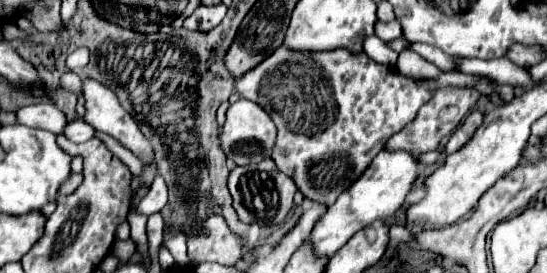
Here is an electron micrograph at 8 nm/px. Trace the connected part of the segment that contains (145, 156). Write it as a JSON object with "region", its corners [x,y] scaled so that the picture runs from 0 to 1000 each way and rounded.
{"region":[[[155,286],[152,293],[152,359],[155,359],[155,425],[152,425],[152,440],[163,447],[166,462],[174,462],[174,476],[192,484],[192,491],[203,491],[207,505],[214,505],[229,542],[236,542],[261,593],[261,652],[258,659],[254,652],[243,652],[243,667],[239,667],[243,703],[254,689],[258,667],[265,667],[269,681],[276,681],[276,659],[280,659],[280,637],[283,637],[283,586],[280,586],[276,527],[258,491],[258,476],[254,476],[250,447],[239,432],[239,418],[232,418],[221,396],[214,352],[203,330],[196,330],[185,300],[174,300],[170,286]]]}

